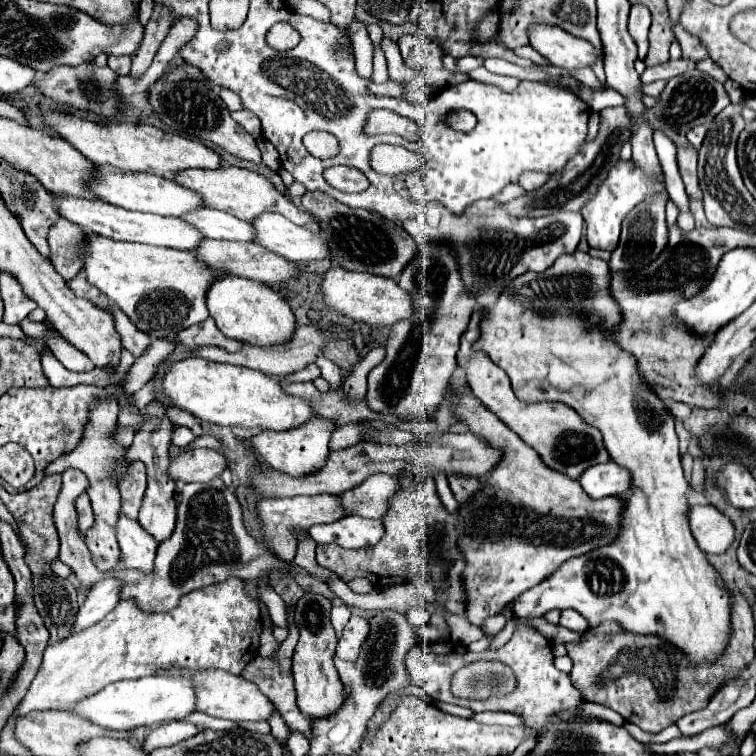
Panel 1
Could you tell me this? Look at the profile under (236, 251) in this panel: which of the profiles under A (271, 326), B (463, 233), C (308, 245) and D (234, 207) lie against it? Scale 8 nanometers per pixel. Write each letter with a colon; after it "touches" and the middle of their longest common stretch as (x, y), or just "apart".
A: touches (251, 279)
B: apart
C: touches (274, 252)
D: apart

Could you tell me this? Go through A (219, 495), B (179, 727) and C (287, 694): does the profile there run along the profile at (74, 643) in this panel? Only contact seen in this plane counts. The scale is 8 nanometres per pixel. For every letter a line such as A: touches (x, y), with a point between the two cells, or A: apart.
A: touches (181, 596)
B: apart
C: touches (248, 663)

